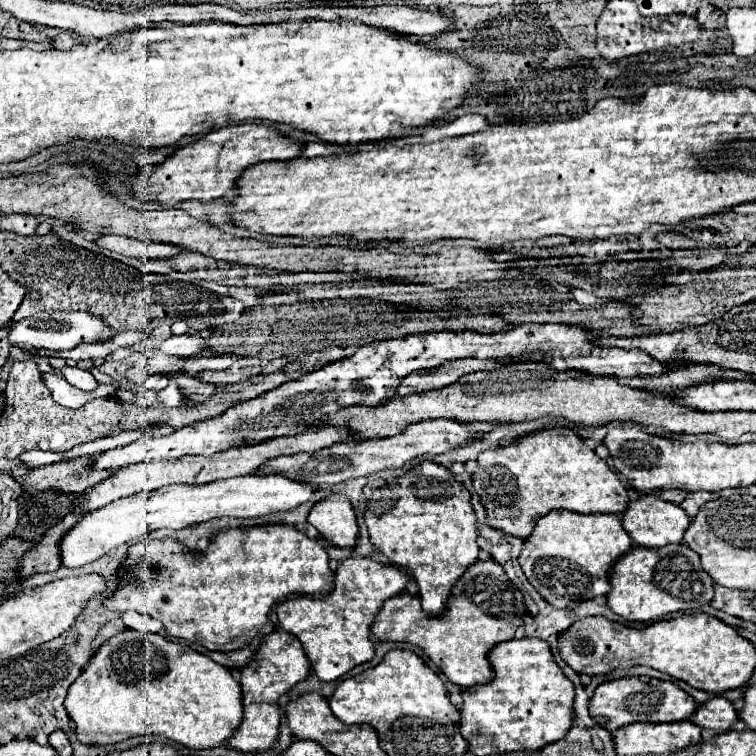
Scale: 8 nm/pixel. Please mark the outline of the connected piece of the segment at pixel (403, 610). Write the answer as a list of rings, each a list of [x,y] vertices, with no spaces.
[[[489,559],[477,561],[459,577],[453,585],[445,613],[427,615],[421,609],[419,597],[401,593],[383,603],[371,625],[371,633],[379,641],[411,643],[421,647],[451,683],[467,689],[485,685],[495,677],[487,655],[497,643],[515,637],[515,631],[523,625],[523,615],[525,603],[521,591],[509,581],[503,567]]]

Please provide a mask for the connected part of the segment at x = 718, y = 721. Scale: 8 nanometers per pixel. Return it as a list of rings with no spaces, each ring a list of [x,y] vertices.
[[[713,697],[697,707],[691,721],[703,729],[713,729],[717,733],[723,733],[731,729],[733,723],[739,721],[739,713],[735,711],[733,703],[727,701],[725,697]]]

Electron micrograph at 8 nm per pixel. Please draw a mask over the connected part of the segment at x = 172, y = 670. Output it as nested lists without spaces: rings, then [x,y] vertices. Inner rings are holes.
[[[125,629],[117,635],[113,635],[109,641],[105,641],[99,651],[93,655],[91,663],[87,665],[87,669],[77,677],[77,681],[69,687],[69,695],[65,699],[65,709],[69,713],[69,717],[75,721],[77,725],[77,739],[85,745],[113,745],[119,741],[125,741],[129,737],[135,735],[161,735],[165,739],[171,739],[187,749],[213,749],[213,747],[221,747],[225,745],[239,729],[241,721],[243,721],[243,705],[241,705],[241,685],[237,683],[237,679],[231,675],[231,671],[219,663],[215,663],[213,659],[209,659],[207,655],[201,655],[197,651],[193,651],[189,645],[179,643],[179,641],[171,641],[165,639],[161,635],[151,635],[151,633],[141,633],[141,631],[133,631],[133,629]]]

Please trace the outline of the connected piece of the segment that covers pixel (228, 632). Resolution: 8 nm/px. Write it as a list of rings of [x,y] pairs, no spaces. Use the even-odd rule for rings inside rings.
[[[263,525],[249,531],[221,531],[211,541],[209,549],[199,557],[185,553],[183,547],[171,537],[151,541],[149,545],[137,543],[129,549],[129,557],[121,567],[119,581],[121,583],[115,595],[105,601],[107,609],[123,613],[137,605],[139,613],[159,619],[171,637],[185,639],[189,643],[195,643],[197,639],[197,643],[209,651],[235,651],[249,645],[265,627],[271,607],[279,601],[297,595],[327,597],[333,591],[333,571],[329,567],[325,547],[317,539],[309,539],[305,533],[287,525]]]

